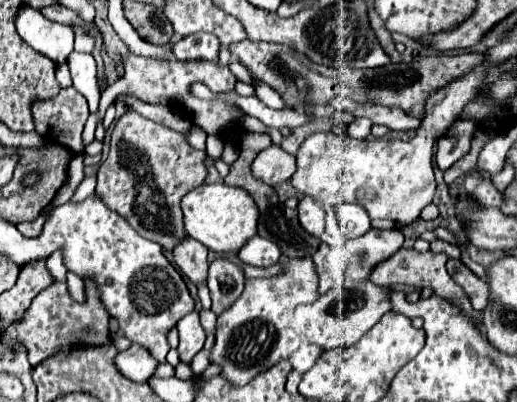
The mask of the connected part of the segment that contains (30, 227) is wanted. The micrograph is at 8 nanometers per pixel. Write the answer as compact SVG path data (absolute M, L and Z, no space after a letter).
M49 206L43 210L43 216L39 216L39 220L33 220L33 222L27 222L27 224L17 224L19 232L23 236L39 236L41 230L43 230L43 224L45 224L45 214L47 214Z

